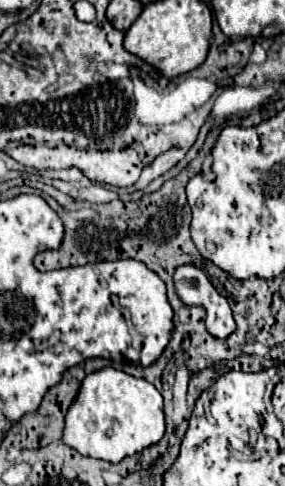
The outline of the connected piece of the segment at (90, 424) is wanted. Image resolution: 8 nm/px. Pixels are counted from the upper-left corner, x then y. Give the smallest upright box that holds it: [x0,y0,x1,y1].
[63,367,165,463]

